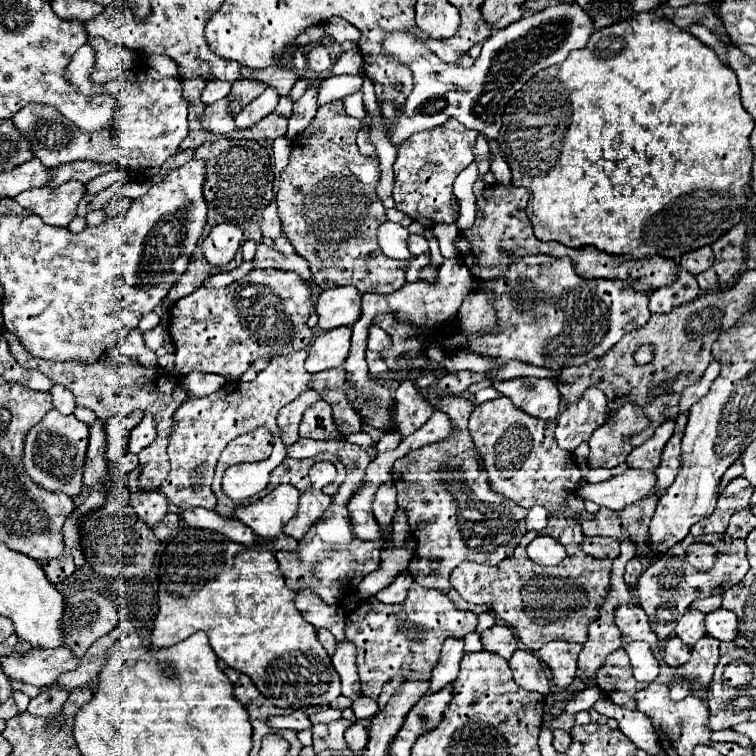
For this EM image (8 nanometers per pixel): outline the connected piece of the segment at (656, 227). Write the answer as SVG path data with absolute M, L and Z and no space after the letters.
M641 12L631 20L597 30L591 36L587 48L571 52L569 58L557 68L549 66L537 72L507 104L497 142L513 172L513 184L529 190L527 212L539 240L561 242L569 248L591 244L601 252L633 260L641 260L645 256L665 256L679 262L683 254L713 244L741 222L743 210L747 208L745 188L751 182L753 152L749 146L749 136L753 126L755 122L751 114L745 112L741 106L737 76L725 62L721 62L715 50L707 48L699 38L675 26L671 18L659 12Z

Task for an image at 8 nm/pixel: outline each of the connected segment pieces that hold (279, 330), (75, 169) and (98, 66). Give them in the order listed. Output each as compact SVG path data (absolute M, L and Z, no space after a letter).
M253 270L227 288L199 288L175 302L171 308L169 334L175 342L175 368L181 374L189 374L191 370L213 374L221 374L223 370L227 374L229 370L233 376L241 376L255 358L289 356L293 352L305 350L313 338L313 332L307 326L311 308L313 298L309 284L303 282L295 272L285 270Z
M77 160L73 164L63 164L61 168L53 168L53 180L49 186L61 186L69 180L77 180L77 182L83 182L87 184L89 180L93 180L95 176L99 174L105 174L109 170L115 170L119 168L117 164L97 164L97 162L91 162L91 160Z
M89 36L87 42L95 52L95 64L91 68L93 84L105 84L135 66L137 54L133 54L133 50L123 50L99 36Z

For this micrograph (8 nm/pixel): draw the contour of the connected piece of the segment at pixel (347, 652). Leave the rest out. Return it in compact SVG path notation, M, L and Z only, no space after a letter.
M345 640L345 642L337 644L337 650L331 656L331 660L333 660L337 674L341 676L343 696L357 700L361 696L361 686L357 680L357 668L355 668L355 648Z

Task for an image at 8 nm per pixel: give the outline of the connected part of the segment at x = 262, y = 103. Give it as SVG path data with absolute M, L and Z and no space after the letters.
M267 86L267 90L257 96L255 100L251 100L237 116L235 116L235 122L237 122L237 128L249 128L253 124L257 124L261 118L265 118L267 114L271 114L275 110L279 102L279 92L273 88L273 86Z

